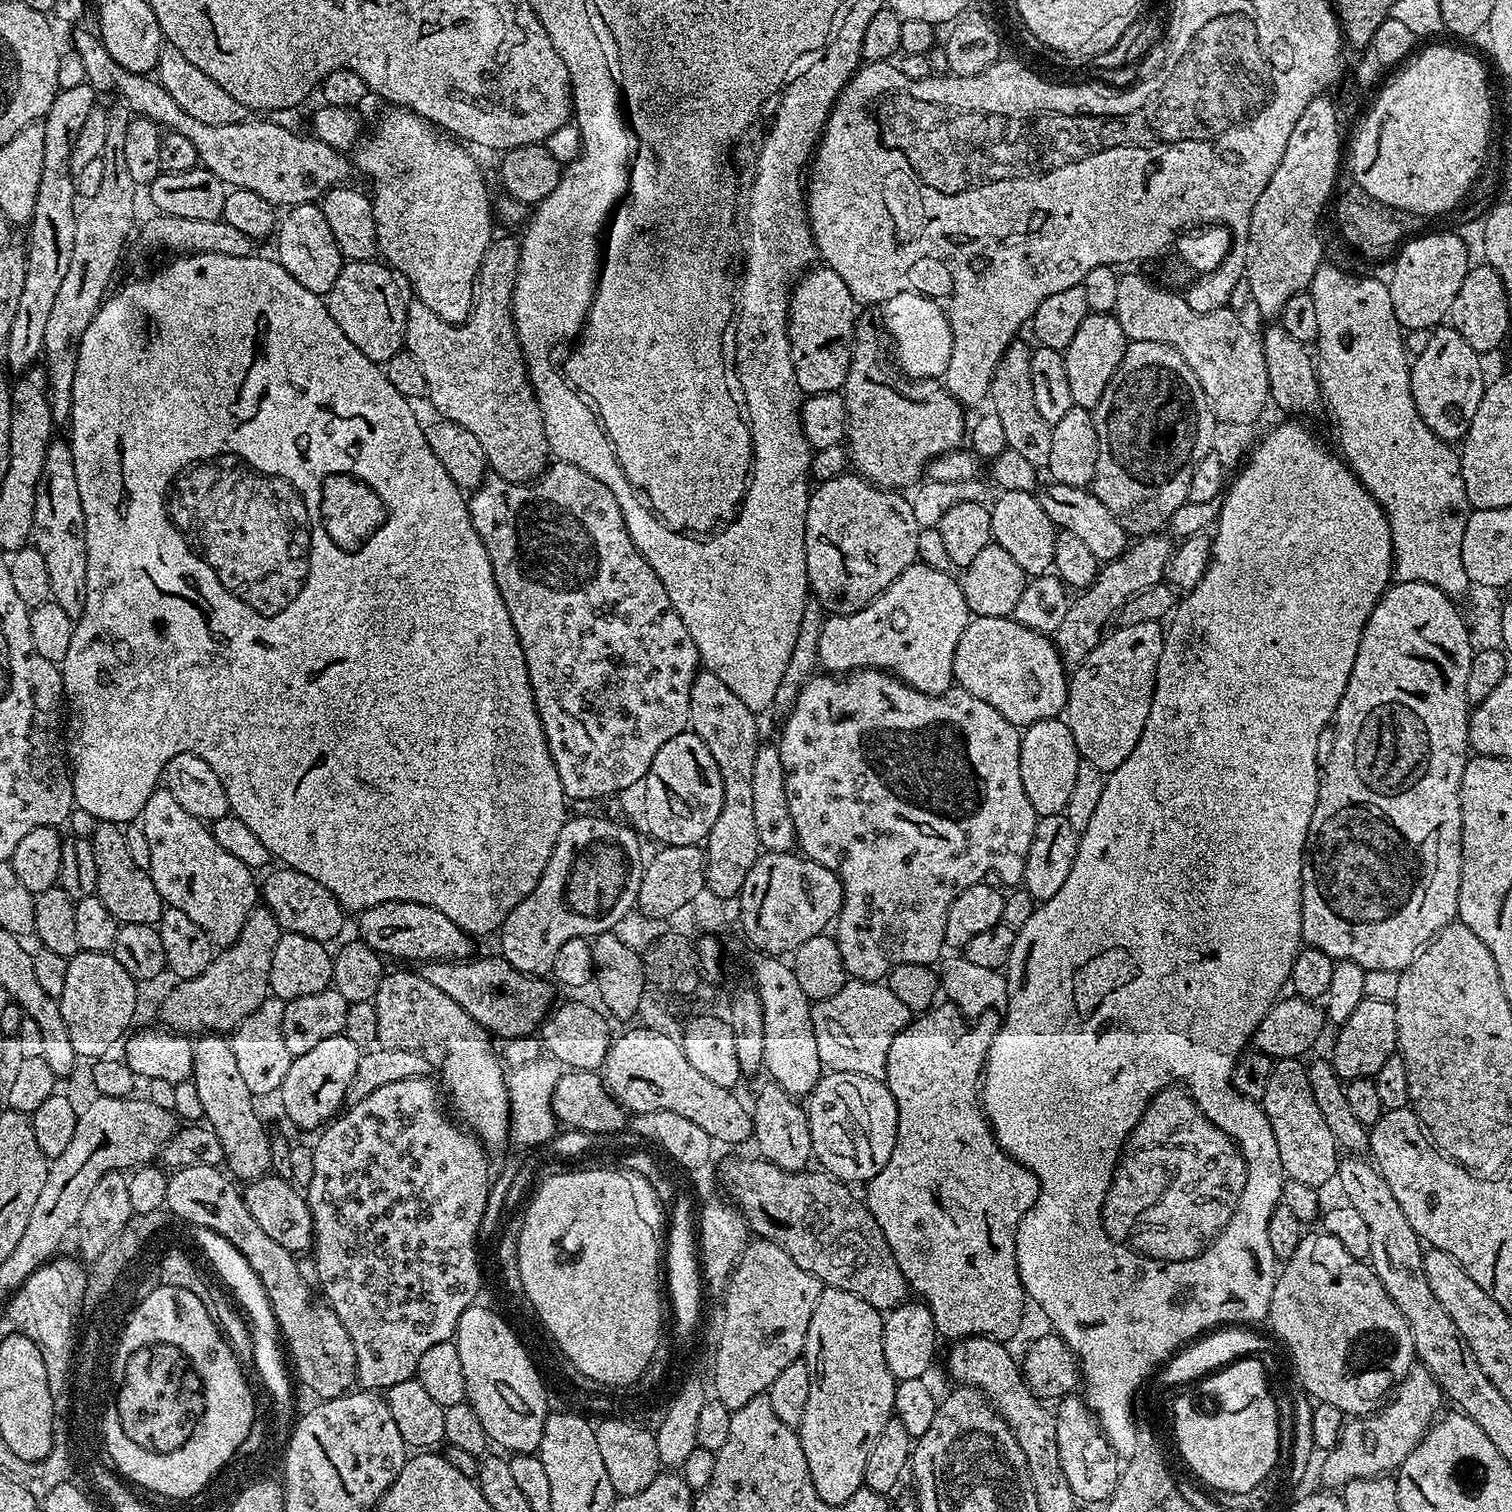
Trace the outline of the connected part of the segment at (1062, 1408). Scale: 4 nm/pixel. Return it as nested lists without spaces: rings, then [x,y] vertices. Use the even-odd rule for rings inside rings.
[[[1068,1394],[1057,1403],[1055,1409],[1056,1440],[1060,1466],[1077,1501],[1090,1504],[1107,1503],[1117,1488],[1120,1473],[1120,1457],[1105,1438],[1096,1416],[1087,1403],[1076,1394]]]

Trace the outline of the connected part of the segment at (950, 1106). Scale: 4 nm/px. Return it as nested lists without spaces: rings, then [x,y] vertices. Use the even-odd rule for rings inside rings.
[[[940,1002],[931,1010],[917,1015],[912,1023],[900,1031],[898,1038],[894,1038],[894,1042],[890,1046],[884,1080],[896,1103],[896,1141],[894,1150],[890,1154],[890,1162],[886,1162],[886,1166],[882,1166],[880,1173],[866,1184],[868,1209],[870,1214],[874,1214],[874,1222],[878,1222],[878,1226],[882,1226],[882,1234],[886,1234],[886,1242],[890,1242],[890,1250],[894,1254],[894,1262],[898,1262],[898,1270],[902,1270],[902,1274],[908,1279],[909,1289],[915,1295],[917,1292],[920,1295],[917,1297],[932,1311],[937,1333],[943,1339],[945,1336],[950,1340],[949,1342],[957,1342],[974,1336],[992,1337],[1004,1342],[1008,1340],[1007,1336],[1012,1336],[1019,1330],[1020,1323],[1024,1320],[1026,1293],[1018,1274],[1016,1235],[1026,1210],[1030,1210],[1030,1206],[1034,1206],[1034,1202],[1038,1198],[1040,1183],[1027,1166],[1019,1164],[997,1142],[992,1127],[988,1124],[988,1118],[984,1115],[979,1093],[982,1087],[984,1062],[988,1059],[988,1051],[1001,1023],[1002,1016],[999,1012],[984,1012],[969,1022],[955,1004]]]

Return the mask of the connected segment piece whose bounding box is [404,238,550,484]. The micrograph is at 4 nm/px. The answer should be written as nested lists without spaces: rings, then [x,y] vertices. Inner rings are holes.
[[[493,239],[492,244],[486,250],[484,261],[480,267],[480,275],[476,277],[476,295],[472,306],[472,313],[469,314],[467,320],[462,324],[447,324],[442,318],[438,318],[438,314],[434,314],[434,310],[430,310],[430,306],[426,306],[420,299],[413,299],[408,304],[408,317],[406,318],[406,334],[404,335],[404,348],[416,359],[422,366],[422,374],[426,378],[426,386],[428,387],[427,399],[432,399],[432,404],[436,407],[437,417],[454,422],[458,426],[466,426],[466,430],[470,430],[470,434],[474,434],[478,438],[478,442],[482,442],[482,450],[488,456],[489,469],[495,475],[501,476],[503,480],[509,480],[515,484],[529,483],[541,475],[547,469],[550,463],[550,453],[548,450],[548,439],[546,438],[546,430],[542,422],[542,410],[536,401],[536,395],[532,389],[532,384],[528,381],[528,367],[524,365],[524,355],[520,349],[518,342],[518,334],[514,326],[514,318],[512,317],[512,295],[514,294],[514,286],[516,285],[516,275],[520,269],[520,246],[515,239],[500,240]]]

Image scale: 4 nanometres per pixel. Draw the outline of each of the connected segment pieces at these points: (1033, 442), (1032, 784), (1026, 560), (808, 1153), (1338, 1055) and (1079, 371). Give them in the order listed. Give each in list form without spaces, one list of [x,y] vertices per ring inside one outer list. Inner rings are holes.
[[[1020,338],[1013,340],[1012,345],[1004,351],[998,362],[996,372],[992,376],[990,408],[1002,418],[1008,447],[1018,450],[1018,454],[1022,454],[1026,462],[1030,462],[1040,470],[1050,462],[1052,425],[1046,422],[1046,418],[1042,418],[1042,414],[1038,414],[1038,405],[1034,403],[1034,382],[1030,378],[1032,348],[1024,345],[1022,340]]]
[[[1067,719],[1034,722],[1023,729],[1020,737],[1022,790],[1026,790],[1026,798],[1030,798],[1030,806],[1034,806],[1037,817],[1058,816],[1067,809],[1081,759]]]
[[[1022,490],[1001,491],[995,497],[990,511],[993,541],[1000,544],[1002,550],[1006,550],[1006,554],[1010,554],[1010,558],[1014,558],[1014,562],[1018,562],[1018,566],[1022,566],[1029,577],[1041,576],[1053,567],[1054,542],[1058,529],[1033,493]]]
[[[774,1082],[761,1090],[756,1098],[756,1108],[751,1109],[754,1145],[761,1157],[787,1172],[803,1172],[813,1159],[810,1122],[805,1105],[797,1097],[780,1088]]]
[[[1391,1000],[1364,1001],[1350,1014],[1350,1018],[1339,1025],[1336,1041],[1332,1044],[1330,1059],[1337,1076],[1341,1081],[1362,1080],[1374,1078],[1378,1070],[1397,1051],[1396,1035],[1398,1034],[1398,1022],[1396,1021],[1396,1005]]]
[[[1107,312],[1088,313],[1082,326],[1078,326],[1078,334],[1074,334],[1070,346],[1062,352],[1066,378],[1070,382],[1070,398],[1075,407],[1095,409],[1110,378],[1114,378],[1129,343],[1124,325],[1116,321],[1115,315]]]

